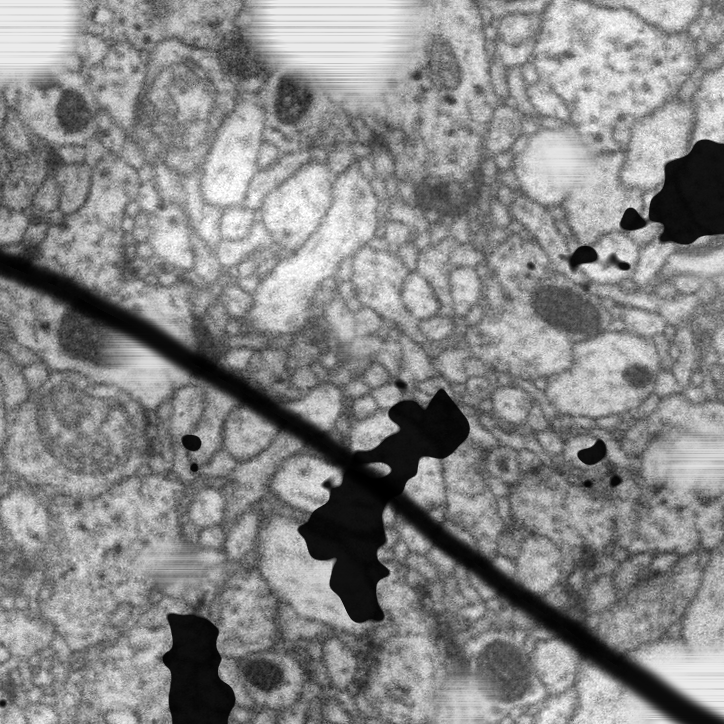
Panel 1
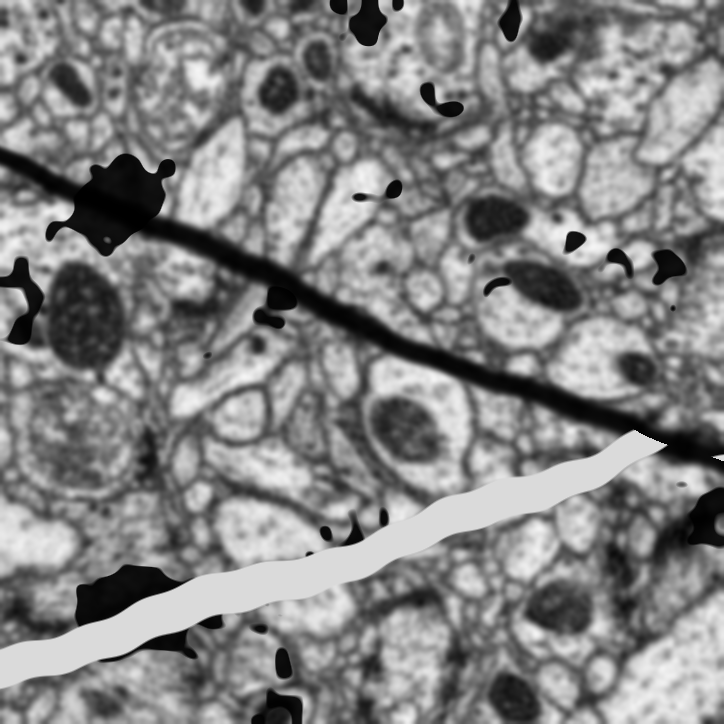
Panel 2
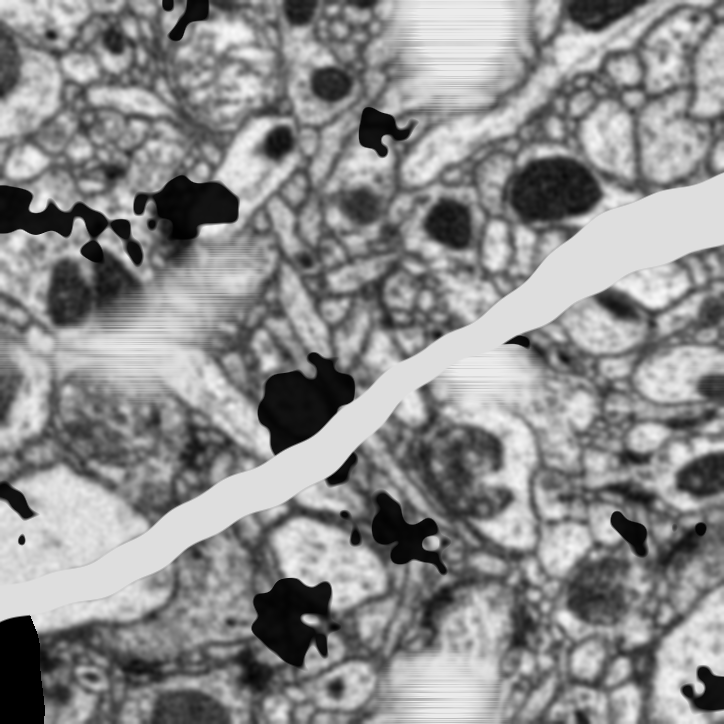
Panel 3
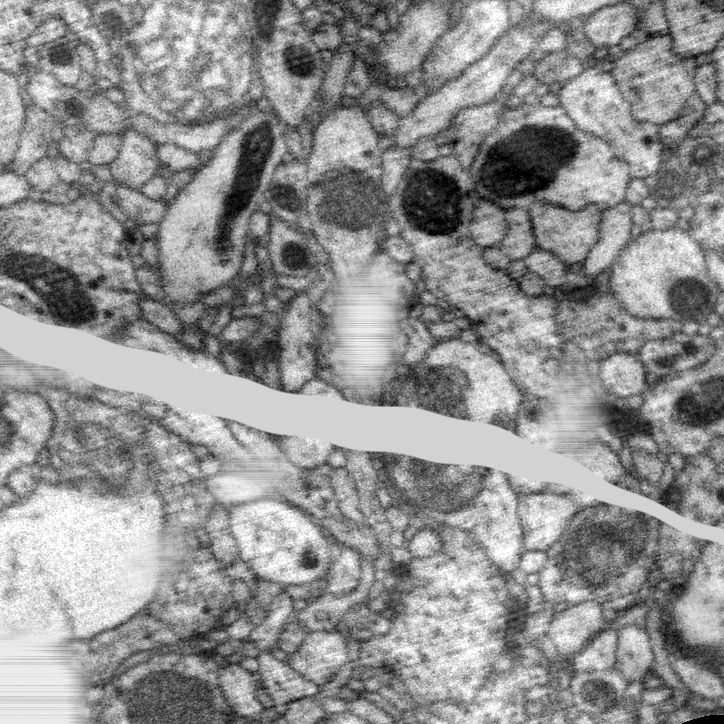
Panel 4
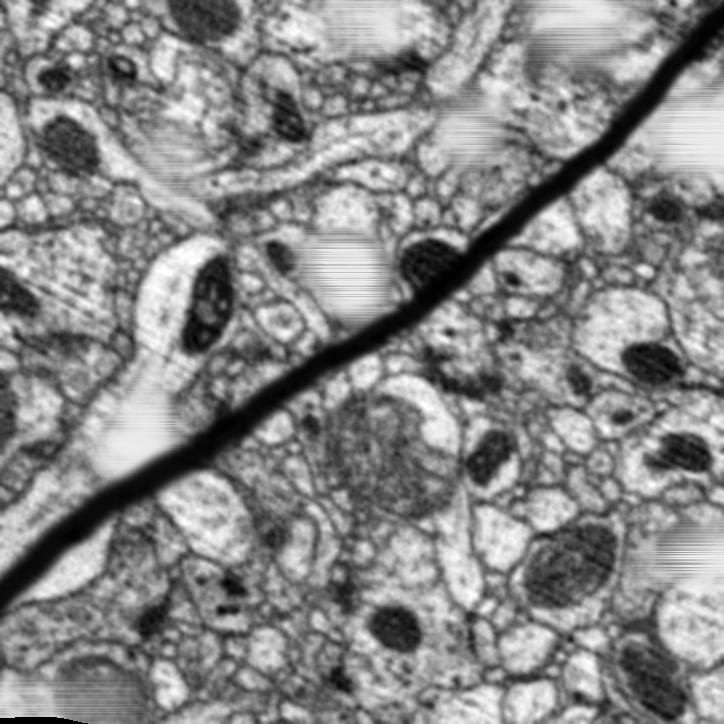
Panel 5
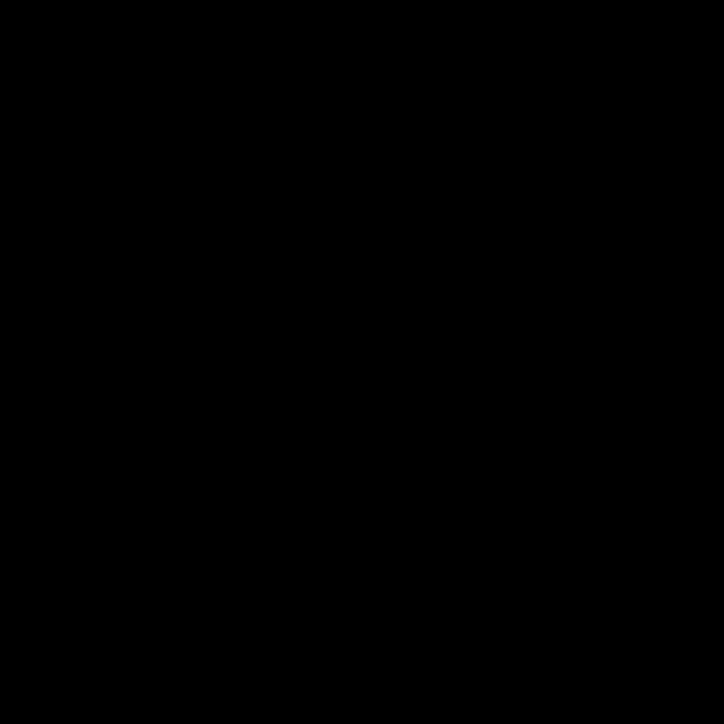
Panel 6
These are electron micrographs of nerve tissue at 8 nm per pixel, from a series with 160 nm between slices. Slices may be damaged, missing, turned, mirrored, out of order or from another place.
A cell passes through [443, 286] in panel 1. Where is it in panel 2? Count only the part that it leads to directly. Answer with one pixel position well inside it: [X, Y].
[431, 232]

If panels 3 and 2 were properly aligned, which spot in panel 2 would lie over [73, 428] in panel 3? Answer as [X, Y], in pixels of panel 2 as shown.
[46, 454]

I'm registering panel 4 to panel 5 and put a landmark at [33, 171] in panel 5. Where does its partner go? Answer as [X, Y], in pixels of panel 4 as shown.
[43, 143]

